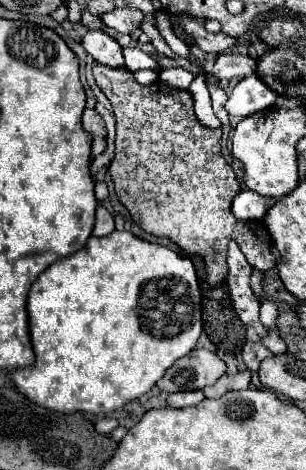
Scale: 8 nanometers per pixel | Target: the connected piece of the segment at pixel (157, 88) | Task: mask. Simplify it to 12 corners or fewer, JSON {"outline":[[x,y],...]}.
{"outline":[[94,63],[116,117],[110,171],[146,233],[200,255],[212,287],[236,241],[276,265],[238,220],[220,129],[188,91]]}

